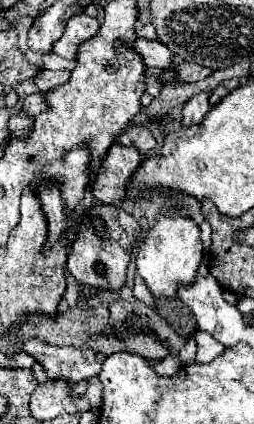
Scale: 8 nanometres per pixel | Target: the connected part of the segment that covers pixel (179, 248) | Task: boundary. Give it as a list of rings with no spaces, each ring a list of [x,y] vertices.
[[[164,206],[160,218],[156,220],[156,224],[148,232],[136,254],[138,274],[144,278],[152,296],[176,298],[182,286],[188,286],[196,280],[200,262],[202,262],[202,242],[198,224],[190,220],[184,210]]]

